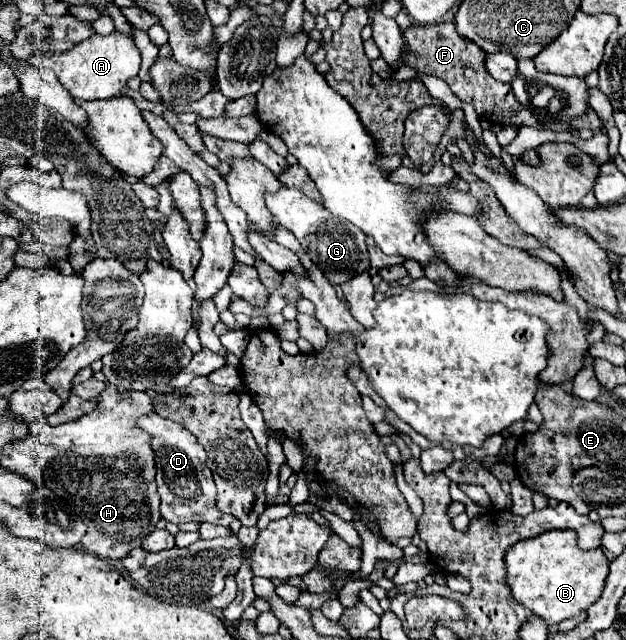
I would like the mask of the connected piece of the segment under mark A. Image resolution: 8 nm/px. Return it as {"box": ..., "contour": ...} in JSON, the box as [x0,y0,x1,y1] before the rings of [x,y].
{"box":[19,32,141,100],"contour":[[[113,32],[109,36],[97,36],[83,40],[81,44],[73,46],[71,50],[63,54],[41,54],[35,52],[35,56],[29,56],[27,60],[19,62],[21,68],[33,66],[33,68],[45,68],[53,70],[59,78],[59,82],[71,92],[77,100],[99,100],[99,98],[113,98],[119,94],[121,88],[127,86],[127,80],[137,76],[141,66],[141,56],[137,46],[133,44],[131,36],[125,36],[121,32]]]}

